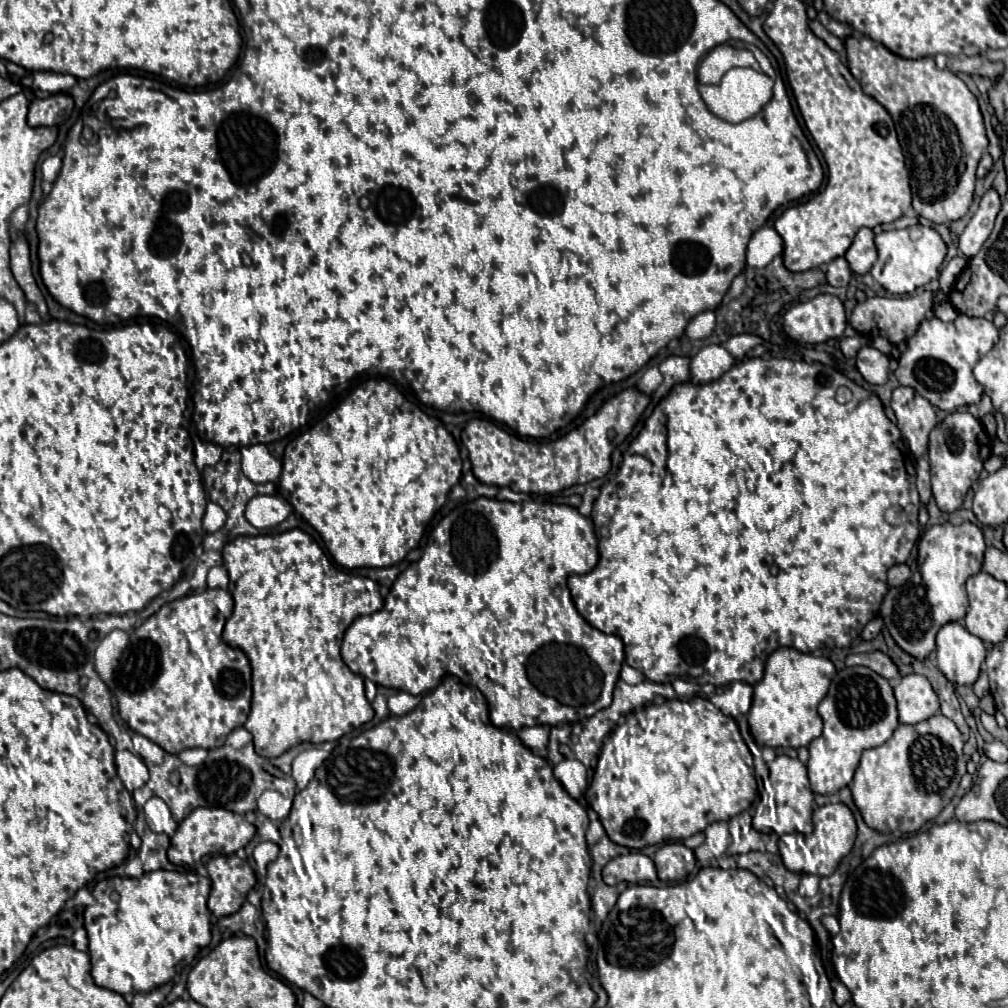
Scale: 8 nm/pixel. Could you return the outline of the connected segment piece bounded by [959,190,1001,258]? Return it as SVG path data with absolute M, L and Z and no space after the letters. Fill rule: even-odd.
M987 190L987 194L981 198L979 208L973 214L971 222L959 236L959 250L967 258L973 258L981 250L983 242L989 238L989 234L993 230L993 222L999 214L999 208L1001 208L999 194L995 190Z

